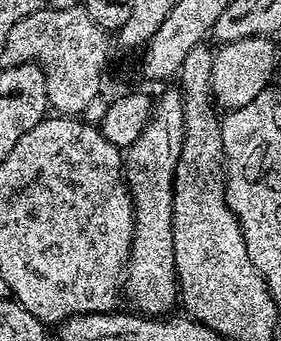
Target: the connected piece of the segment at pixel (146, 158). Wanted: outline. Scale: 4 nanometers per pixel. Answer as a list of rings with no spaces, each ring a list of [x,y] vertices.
[[[179,90],[164,91],[155,96],[148,122],[145,123],[138,141],[123,152],[124,182],[128,184],[128,192],[132,194],[134,209],[134,233],[132,248],[128,261],[124,265],[122,276],[122,295],[128,298],[129,308],[135,309],[141,315],[149,317],[164,317],[178,303],[178,284],[176,282],[176,266],[174,265],[174,233],[172,232],[172,182],[176,176],[178,157],[182,153],[184,140],[184,102]]]

